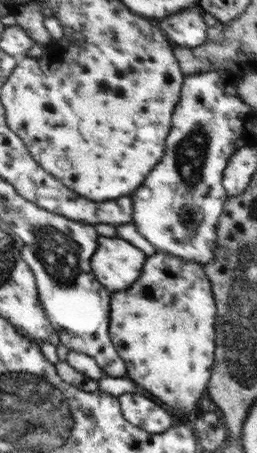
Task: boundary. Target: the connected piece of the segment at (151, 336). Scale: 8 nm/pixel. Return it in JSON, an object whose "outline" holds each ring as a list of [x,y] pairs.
{"outline":[[[168,252],[156,254],[148,260],[144,278],[136,282],[132,290],[116,292],[114,304],[111,306],[111,335],[127,362],[129,377],[164,403],[188,414],[194,412],[196,408],[201,410],[200,406],[204,406],[204,398],[209,396],[212,374],[216,372],[215,326],[218,306],[205,267],[185,258],[176,258],[175,254]]]}

